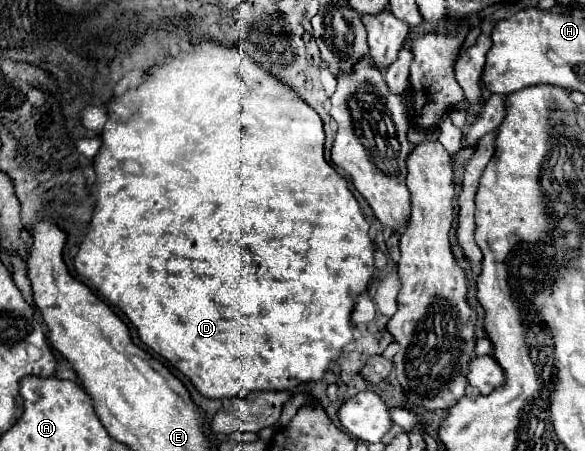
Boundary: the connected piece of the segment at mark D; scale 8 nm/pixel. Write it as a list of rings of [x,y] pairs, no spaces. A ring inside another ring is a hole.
[[[201,42],[193,48],[191,54],[183,52],[181,56],[155,66],[153,70],[149,70],[149,78],[135,90],[125,92],[121,98],[109,102],[109,116],[111,120],[105,124],[103,132],[101,132],[101,140],[103,146],[99,150],[99,154],[95,156],[95,172],[97,172],[97,184],[95,184],[95,196],[97,196],[97,206],[95,206],[95,214],[91,220],[93,230],[85,236],[85,240],[79,246],[79,252],[73,260],[75,264],[75,272],[81,276],[85,276],[89,282],[93,282],[93,286],[111,302],[115,304],[119,310],[123,310],[123,314],[131,320],[131,324],[139,330],[139,338],[145,346],[149,346],[155,354],[163,356],[167,362],[171,362],[181,374],[185,374],[191,384],[197,388],[199,394],[207,396],[207,398],[241,398],[241,396],[249,396],[253,392],[261,392],[261,390],[289,390],[289,388],[297,388],[299,384],[307,384],[307,382],[317,382],[321,380],[327,372],[329,366],[337,362],[337,358],[343,352],[343,346],[353,342],[353,332],[355,332],[355,324],[351,322],[351,314],[353,314],[353,306],[355,306],[355,298],[361,296],[375,272],[373,266],[373,240],[369,236],[369,222],[365,220],[357,200],[353,198],[353,194],[349,192],[349,188],[345,186],[347,180],[337,174],[329,162],[323,156],[323,144],[325,144],[325,136],[323,136],[323,122],[319,118],[319,114],[315,110],[311,110],[297,94],[293,94],[293,90],[285,84],[281,84],[277,78],[273,78],[269,72],[265,72],[263,68],[259,68],[243,50],[237,50],[233,46],[221,46],[221,44],[211,44],[211,42]]]

